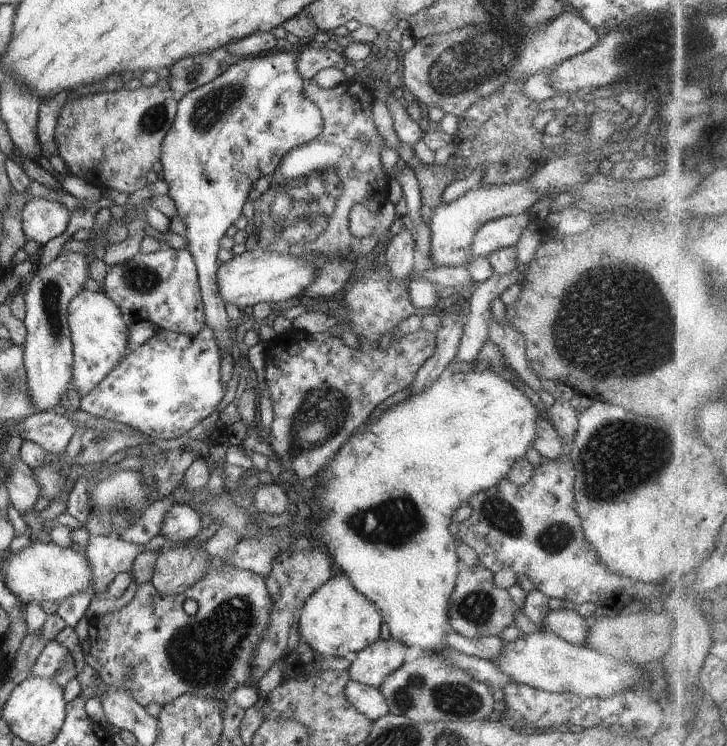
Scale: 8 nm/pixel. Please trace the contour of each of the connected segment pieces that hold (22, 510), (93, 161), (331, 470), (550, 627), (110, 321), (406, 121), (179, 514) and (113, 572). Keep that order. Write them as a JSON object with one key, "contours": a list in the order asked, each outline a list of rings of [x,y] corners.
{"contours":[[[[16,458],[12,468],[8,470],[8,497],[10,503],[22,516],[29,512],[38,503],[40,495],[40,482],[36,482],[34,472],[21,458]]],[[[141,86],[138,90],[119,90],[116,92],[108,92],[106,90],[97,89],[93,94],[89,93],[76,93],[76,99],[74,101],[68,100],[65,106],[62,106],[62,111],[60,112],[60,117],[58,122],[56,122],[55,129],[55,142],[58,148],[58,156],[64,160],[66,165],[71,171],[72,176],[86,180],[86,182],[98,186],[100,189],[112,188],[116,192],[124,193],[129,195],[138,190],[142,190],[148,185],[146,176],[148,172],[153,168],[154,163],[158,162],[162,156],[162,142],[170,130],[172,122],[174,122],[178,110],[179,97],[171,89],[163,90],[158,86]]],[[[489,369],[484,372],[463,372],[452,375],[443,375],[430,386],[426,386],[422,392],[410,396],[408,400],[402,401],[380,414],[372,424],[364,424],[358,431],[354,432],[348,442],[328,460],[328,464],[318,473],[318,487],[313,488],[317,492],[316,502],[322,506],[322,518],[315,517],[311,521],[312,539],[319,542],[327,554],[331,557],[332,563],[345,576],[357,592],[366,596],[380,612],[383,622],[388,624],[390,637],[400,640],[404,646],[419,647],[426,655],[438,655],[444,648],[448,648],[446,634],[454,632],[450,627],[450,596],[456,588],[458,580],[459,559],[456,556],[456,536],[449,530],[452,524],[452,517],[462,504],[468,504],[470,498],[478,492],[488,490],[496,486],[512,470],[512,466],[525,458],[526,452],[533,448],[532,442],[536,438],[538,430],[538,418],[541,411],[532,404],[522,390],[516,387],[510,380],[502,378],[500,374],[491,372]]],[[[565,609],[550,610],[544,618],[545,631],[575,646],[585,645],[590,634],[590,620],[586,620],[576,611]]],[[[84,289],[79,292],[76,298],[72,298],[66,315],[70,324],[74,360],[70,386],[83,397],[92,392],[124,356],[128,356],[128,326],[122,318],[122,310],[102,290],[90,292]]],[[[390,92],[385,103],[390,109],[390,114],[392,114],[394,130],[399,140],[404,142],[404,144],[410,144],[411,147],[414,147],[416,142],[422,141],[425,127],[410,118],[406,108],[399,104],[397,95],[398,92]]],[[[174,503],[164,518],[160,534],[169,542],[186,542],[198,536],[203,529],[202,514],[186,504]]],[[[91,536],[84,554],[92,566],[91,586],[95,596],[103,597],[117,574],[131,573],[133,561],[146,551],[144,544],[135,544],[113,536]]]]}

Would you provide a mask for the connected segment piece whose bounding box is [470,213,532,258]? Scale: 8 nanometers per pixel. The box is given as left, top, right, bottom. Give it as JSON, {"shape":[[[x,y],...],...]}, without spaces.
{"shape":[[[530,213],[490,220],[474,234],[470,256],[474,256],[474,258],[487,257],[500,248],[516,245],[522,232],[528,228],[531,221]]]}

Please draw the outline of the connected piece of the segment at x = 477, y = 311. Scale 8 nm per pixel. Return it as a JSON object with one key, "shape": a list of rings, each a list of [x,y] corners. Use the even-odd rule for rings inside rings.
{"shape":[[[520,268],[512,270],[504,276],[493,275],[489,280],[479,284],[478,288],[465,304],[465,324],[463,336],[458,344],[458,352],[454,360],[462,366],[468,362],[475,362],[478,354],[489,339],[490,318],[492,318],[490,303],[500,294],[518,282]]]}

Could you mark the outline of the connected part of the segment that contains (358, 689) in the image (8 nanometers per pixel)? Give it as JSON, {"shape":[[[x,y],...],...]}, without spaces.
{"shape":[[[350,680],[344,688],[344,694],[348,701],[358,712],[364,714],[368,720],[373,722],[390,713],[390,708],[386,704],[386,698],[379,689],[366,686],[366,684],[358,684],[354,680]]]}

